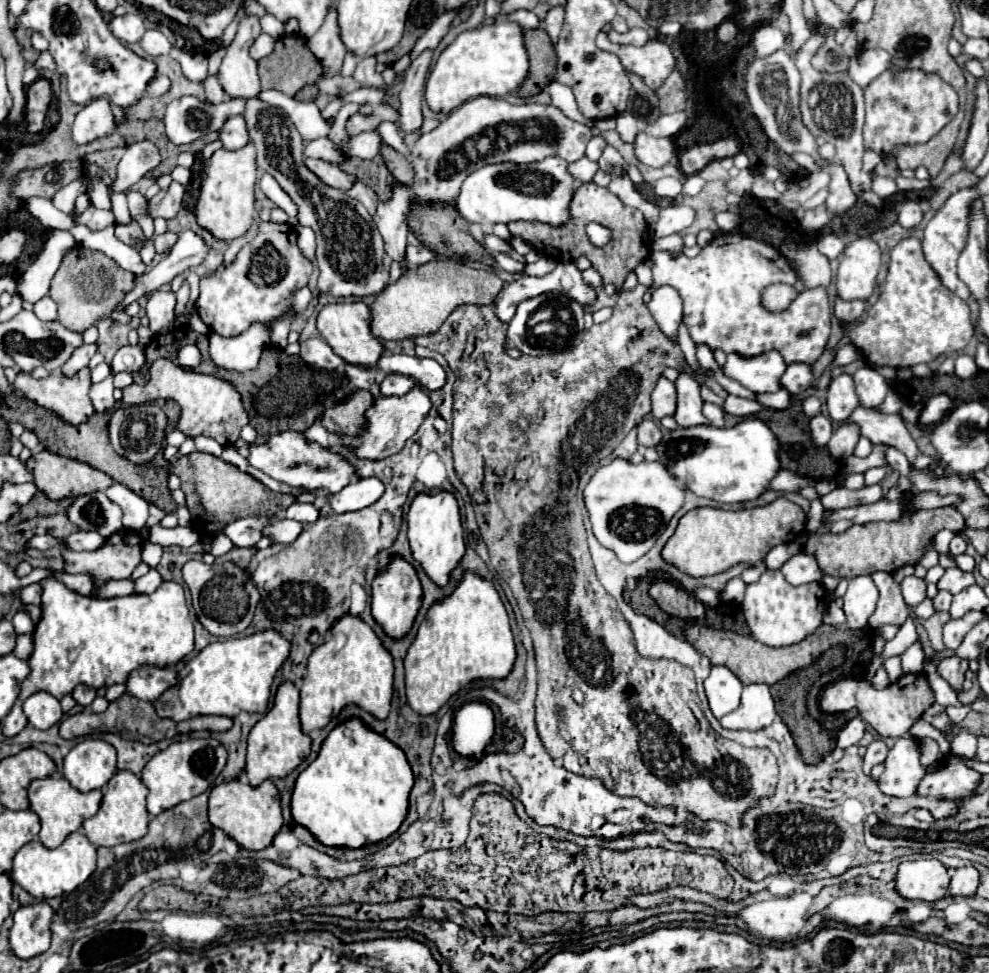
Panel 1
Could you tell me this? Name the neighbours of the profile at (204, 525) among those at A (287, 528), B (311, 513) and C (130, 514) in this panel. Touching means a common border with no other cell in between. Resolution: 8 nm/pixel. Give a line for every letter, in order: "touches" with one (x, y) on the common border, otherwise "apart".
A: touches (276, 518)
B: touches (288, 507)
C: apart

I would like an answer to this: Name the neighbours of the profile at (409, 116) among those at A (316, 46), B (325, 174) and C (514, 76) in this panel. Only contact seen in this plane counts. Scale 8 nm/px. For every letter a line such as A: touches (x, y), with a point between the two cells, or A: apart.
A: apart
B: apart
C: touches (424, 84)

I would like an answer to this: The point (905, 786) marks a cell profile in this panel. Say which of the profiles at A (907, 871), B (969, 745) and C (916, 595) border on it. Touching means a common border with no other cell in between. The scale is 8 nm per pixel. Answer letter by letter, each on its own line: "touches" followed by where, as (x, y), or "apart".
A: apart
B: apart
C: apart

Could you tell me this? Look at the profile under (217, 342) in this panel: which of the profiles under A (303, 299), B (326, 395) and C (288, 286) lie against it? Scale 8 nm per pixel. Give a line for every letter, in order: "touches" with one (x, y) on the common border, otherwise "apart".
A: touches (295, 310)
B: touches (240, 371)
C: touches (250, 325)

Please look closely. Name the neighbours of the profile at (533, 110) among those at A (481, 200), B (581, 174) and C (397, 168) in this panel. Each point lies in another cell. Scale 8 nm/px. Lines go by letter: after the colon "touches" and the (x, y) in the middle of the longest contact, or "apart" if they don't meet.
A: touches (510, 162)
B: touches (577, 160)
C: touches (414, 173)

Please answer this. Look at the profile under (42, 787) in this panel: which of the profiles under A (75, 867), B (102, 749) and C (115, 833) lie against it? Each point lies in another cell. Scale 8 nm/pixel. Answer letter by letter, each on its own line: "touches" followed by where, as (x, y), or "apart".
A: touches (59, 844)
B: touches (79, 789)
C: touches (97, 810)

